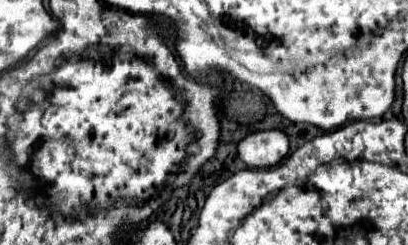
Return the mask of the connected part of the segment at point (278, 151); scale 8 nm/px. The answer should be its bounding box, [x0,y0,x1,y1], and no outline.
[238,129,288,167]

